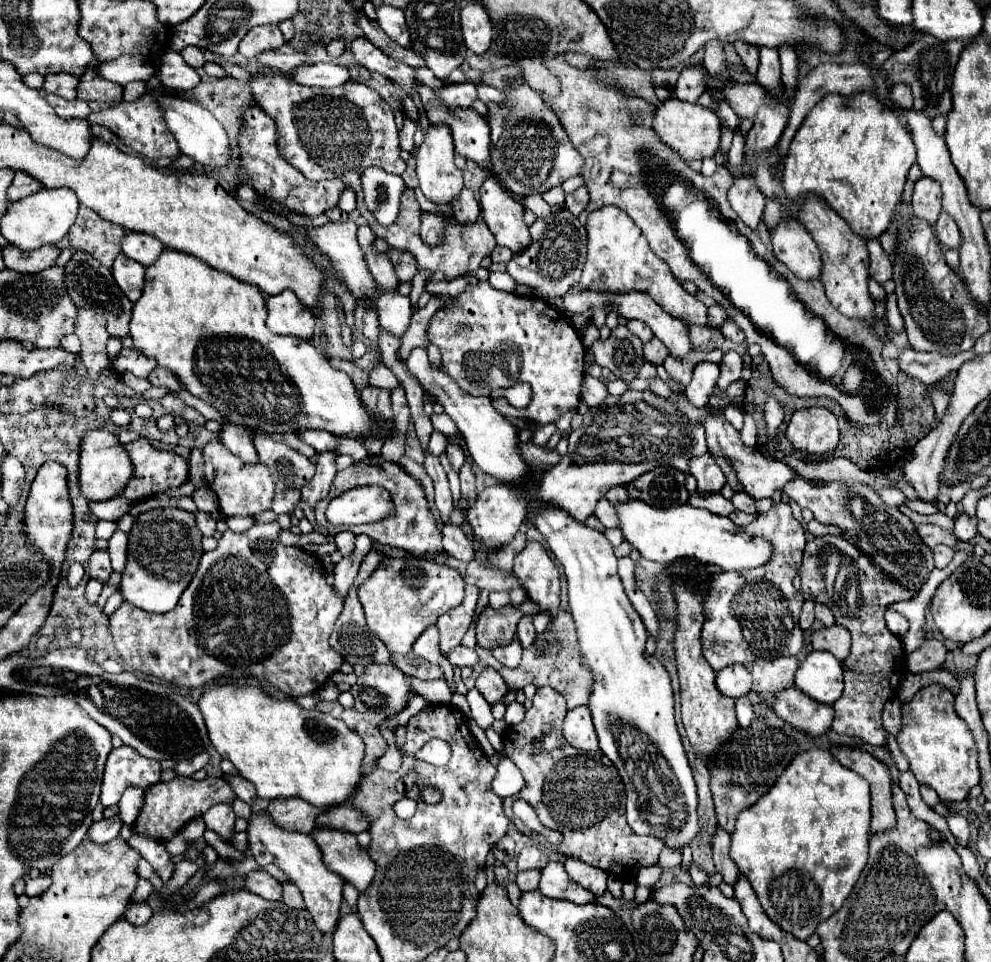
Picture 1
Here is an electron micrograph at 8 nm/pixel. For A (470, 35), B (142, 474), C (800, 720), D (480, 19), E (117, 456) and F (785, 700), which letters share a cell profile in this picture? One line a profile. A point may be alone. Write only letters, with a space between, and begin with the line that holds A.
A D
B
C F
E

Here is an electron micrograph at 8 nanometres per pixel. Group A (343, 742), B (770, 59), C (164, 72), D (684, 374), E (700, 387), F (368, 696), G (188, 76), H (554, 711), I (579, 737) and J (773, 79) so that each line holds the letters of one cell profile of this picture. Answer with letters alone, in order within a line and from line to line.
A
B J
C G
D
E
F
H
I

